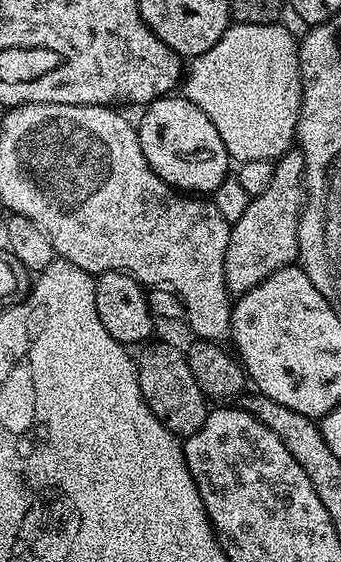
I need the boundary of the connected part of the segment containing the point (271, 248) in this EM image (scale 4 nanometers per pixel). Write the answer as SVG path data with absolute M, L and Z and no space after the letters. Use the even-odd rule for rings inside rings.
M291 148L274 163L270 187L259 197L248 201L245 211L232 223L228 244L233 242L257 242L257 254L289 254L294 263L298 250L298 222L304 206L305 161L299 150Z

